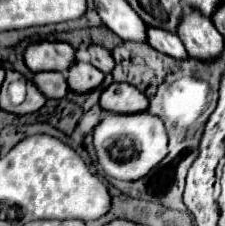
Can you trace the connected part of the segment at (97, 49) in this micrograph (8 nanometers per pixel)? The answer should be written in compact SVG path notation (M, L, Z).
M90 44L88 52L90 52L90 64L96 66L100 72L108 74L114 68L114 58L112 58L110 50L106 50L106 48L98 46L98 44Z

